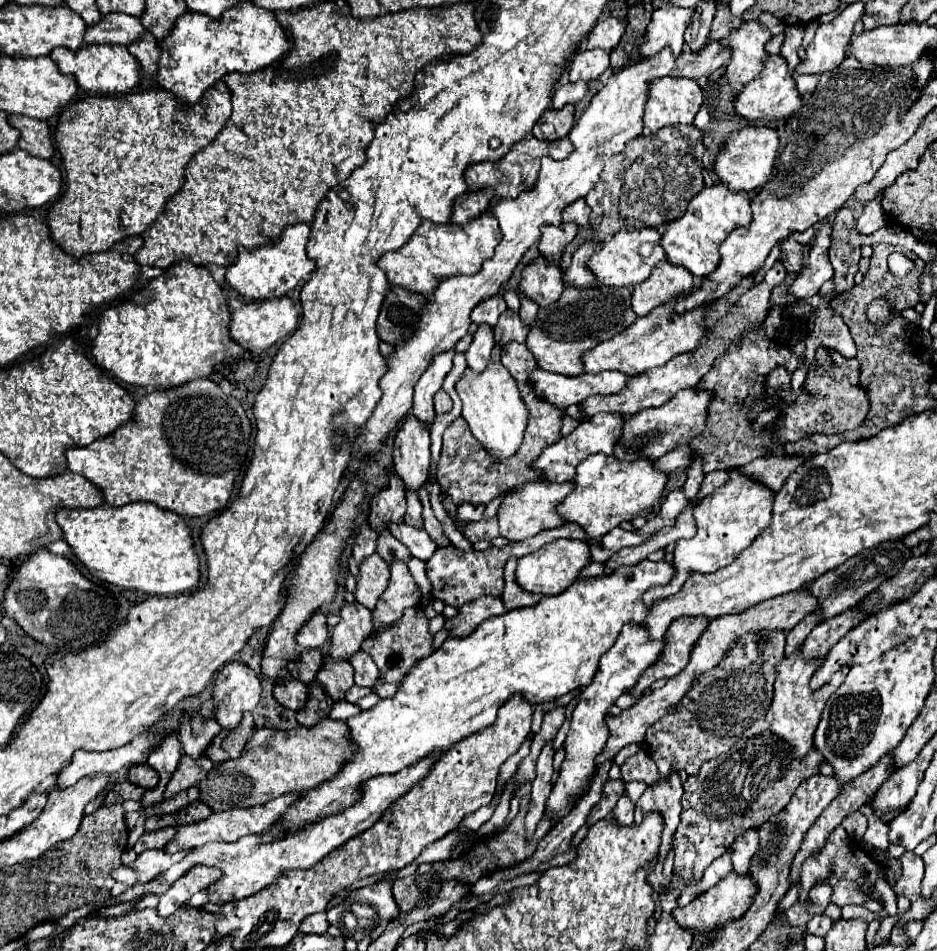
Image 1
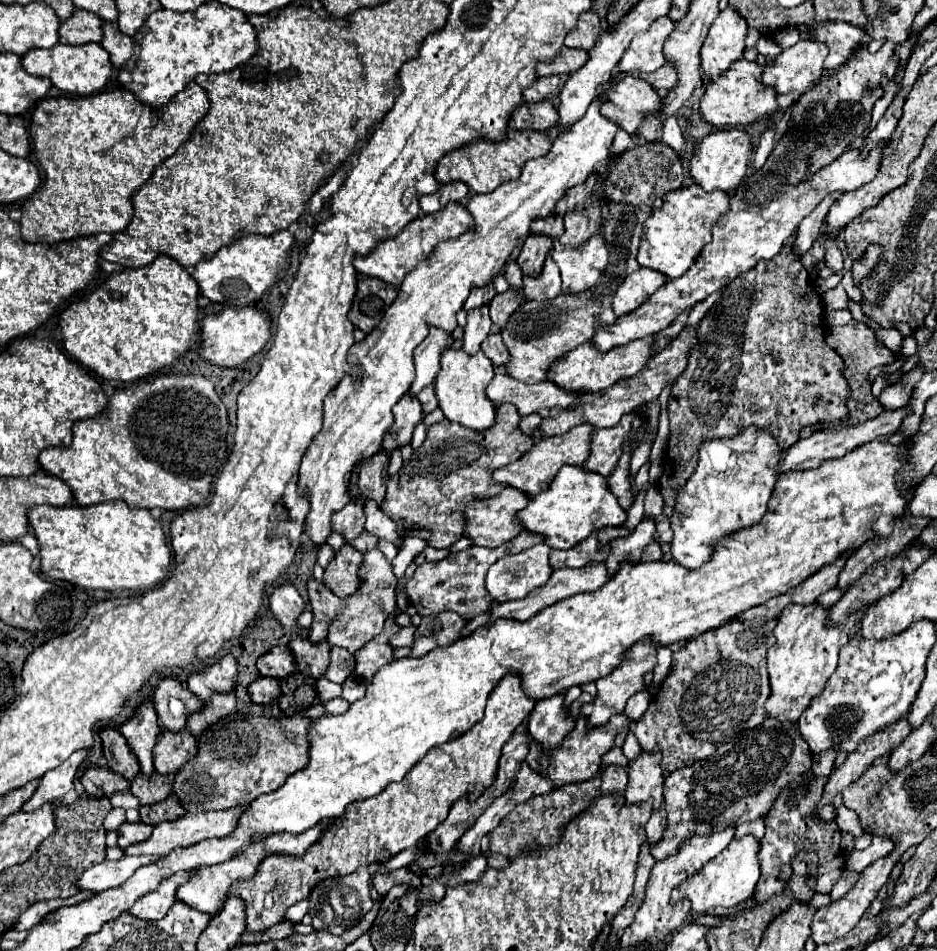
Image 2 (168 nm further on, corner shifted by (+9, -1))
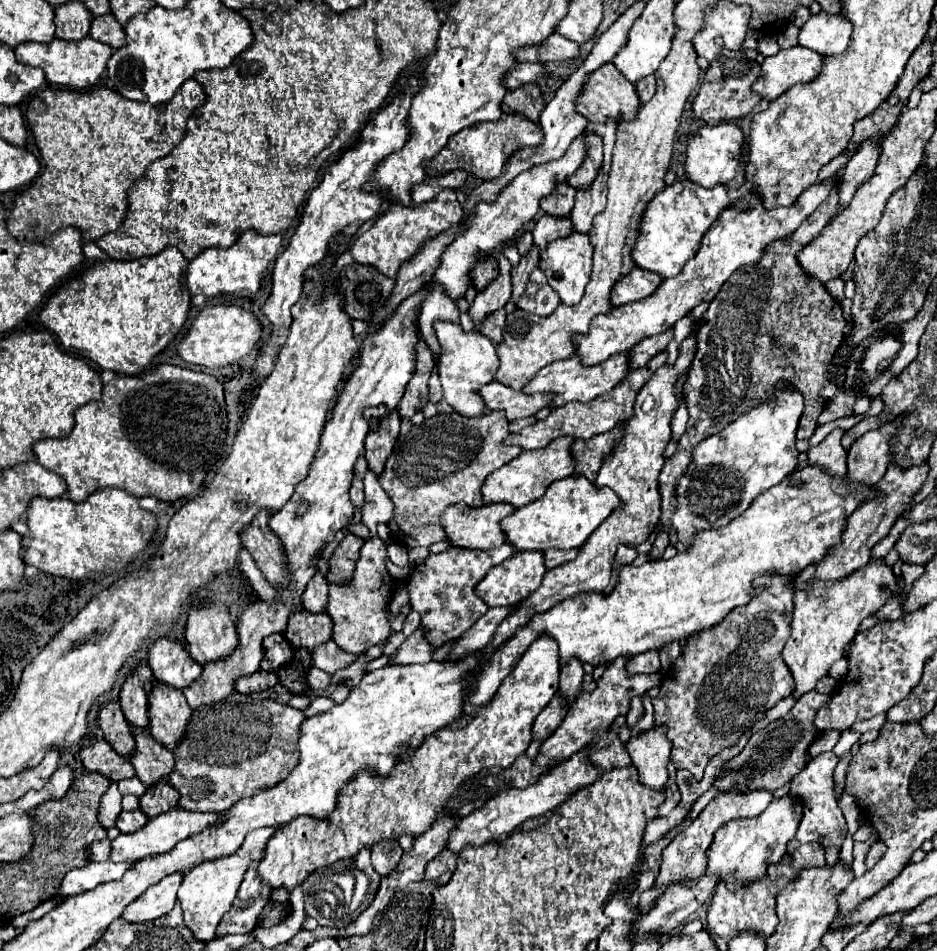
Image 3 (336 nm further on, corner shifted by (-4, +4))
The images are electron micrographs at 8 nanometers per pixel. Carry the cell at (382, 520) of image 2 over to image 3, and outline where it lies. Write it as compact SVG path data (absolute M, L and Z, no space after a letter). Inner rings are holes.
M375 472L365 476L365 506L363 506L363 524L369 528L369 538L377 536L377 524L389 524L393 518L393 502L387 492L383 492Z

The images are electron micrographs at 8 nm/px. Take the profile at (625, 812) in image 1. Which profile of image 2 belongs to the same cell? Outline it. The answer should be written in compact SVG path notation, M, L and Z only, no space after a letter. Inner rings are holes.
M602 765L602 769L598 771L598 777L602 779L602 785L600 785L602 793L620 795L626 789L628 771L626 767L620 767L620 765Z

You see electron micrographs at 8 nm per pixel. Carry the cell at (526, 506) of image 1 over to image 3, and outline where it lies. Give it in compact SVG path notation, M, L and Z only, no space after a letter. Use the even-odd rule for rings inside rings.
M495 502L479 508L465 504L449 506L441 516L441 526L447 532L447 538L453 546L489 550L507 542L505 532L501 530L501 520L515 512L515 506Z

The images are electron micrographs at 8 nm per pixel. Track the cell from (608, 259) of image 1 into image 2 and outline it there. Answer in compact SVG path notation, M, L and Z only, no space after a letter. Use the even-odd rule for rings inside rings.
M590 237L578 247L558 245L550 251L550 257L562 275L562 293L582 293L596 283L606 269L608 249L602 245L602 237Z

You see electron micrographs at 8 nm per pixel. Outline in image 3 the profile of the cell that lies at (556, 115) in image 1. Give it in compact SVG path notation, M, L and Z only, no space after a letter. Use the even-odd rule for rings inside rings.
M525 84L517 90L509 90L503 98L505 114L521 114L533 122L539 122L539 112L545 108L543 92L535 84Z

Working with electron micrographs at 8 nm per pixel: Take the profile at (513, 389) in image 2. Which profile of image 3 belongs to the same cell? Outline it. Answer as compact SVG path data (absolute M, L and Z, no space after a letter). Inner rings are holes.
M489 382L483 388L479 388L485 404L489 410L505 410L509 420L517 420L517 418L529 418L535 416L541 408L551 404L551 396L543 396L543 392L539 394L527 394L523 390L515 392L513 388L507 388L505 384Z

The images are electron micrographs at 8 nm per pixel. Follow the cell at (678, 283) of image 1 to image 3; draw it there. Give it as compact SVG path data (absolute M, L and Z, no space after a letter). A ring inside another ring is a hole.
M633 268L627 276L623 276L611 290L611 302L613 306L631 304L637 300L643 300L645 296L651 296L655 288L661 284L661 276L655 272L647 272L643 268Z

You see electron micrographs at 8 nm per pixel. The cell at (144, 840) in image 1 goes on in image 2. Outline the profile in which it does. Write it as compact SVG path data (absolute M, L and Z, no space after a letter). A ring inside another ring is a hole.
M124 821L118 829L118 845L124 849L128 845L144 841L152 833L152 825L146 823L128 823Z

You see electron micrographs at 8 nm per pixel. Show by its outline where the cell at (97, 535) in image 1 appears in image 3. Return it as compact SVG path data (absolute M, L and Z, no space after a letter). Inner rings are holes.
M99 488L85 502L73 502L69 498L33 498L27 510L27 526L29 532L23 536L25 564L33 564L35 568L53 576L87 580L93 574L121 572L127 570L127 566L133 566L141 552L151 544L157 532L157 518L153 512L139 506L137 496L131 496L129 492L117 488Z

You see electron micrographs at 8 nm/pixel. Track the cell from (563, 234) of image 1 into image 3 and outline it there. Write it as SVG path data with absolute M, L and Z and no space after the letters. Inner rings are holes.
M567 182L559 184L557 192L551 198L541 200L541 210L555 218L567 218L575 200L575 188L571 188Z

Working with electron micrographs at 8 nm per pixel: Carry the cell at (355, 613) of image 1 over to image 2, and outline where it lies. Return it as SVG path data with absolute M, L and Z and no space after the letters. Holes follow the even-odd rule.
M314 577L308 579L308 599L314 615L308 637L310 641L322 641L326 639L328 621L330 617L334 617L334 613L338 613L338 609L342 607L342 601L334 593L330 593L324 583L316 581Z

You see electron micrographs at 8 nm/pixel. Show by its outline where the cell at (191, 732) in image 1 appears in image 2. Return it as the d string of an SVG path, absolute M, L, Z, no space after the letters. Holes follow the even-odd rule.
M174 677L162 679L154 689L154 707L166 729L184 729L188 713L196 713L202 705L202 699Z

